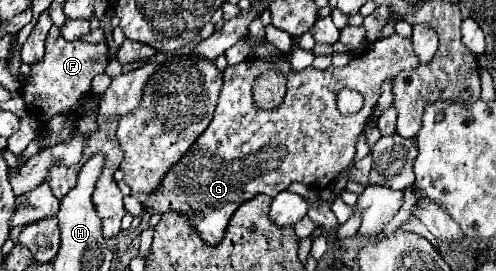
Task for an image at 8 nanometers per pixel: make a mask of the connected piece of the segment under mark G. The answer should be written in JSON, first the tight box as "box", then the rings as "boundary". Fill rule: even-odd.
{"box":[142,34,418,248],"boundary":[[[392,34],[374,42],[366,54],[352,58],[344,68],[330,66],[316,70],[308,66],[296,72],[290,68],[288,54],[282,54],[278,60],[248,58],[236,66],[228,66],[210,126],[198,136],[182,160],[166,172],[158,190],[142,200],[144,212],[184,214],[198,236],[214,248],[222,242],[236,208],[256,194],[274,198],[292,182],[312,184],[316,188],[330,186],[352,164],[356,140],[380,98],[384,80],[402,70],[412,70],[418,64],[412,40]],[[270,68],[286,76],[288,92],[276,110],[256,110],[252,106],[252,84]],[[342,88],[352,88],[364,96],[364,106],[358,114],[342,116],[338,112],[336,96]]]}

